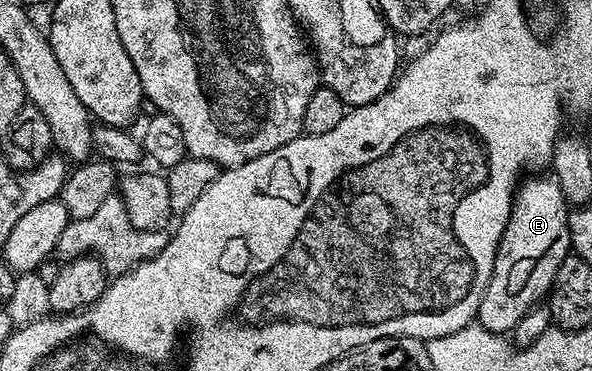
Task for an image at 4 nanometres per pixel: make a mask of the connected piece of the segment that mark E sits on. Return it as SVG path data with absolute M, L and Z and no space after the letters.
M526 180L515 193L512 216L496 251L492 277L486 294L482 294L478 313L479 324L497 334L511 333L519 320L551 293L558 266L562 266L572 247L568 225L570 205L564 199L560 181Z

